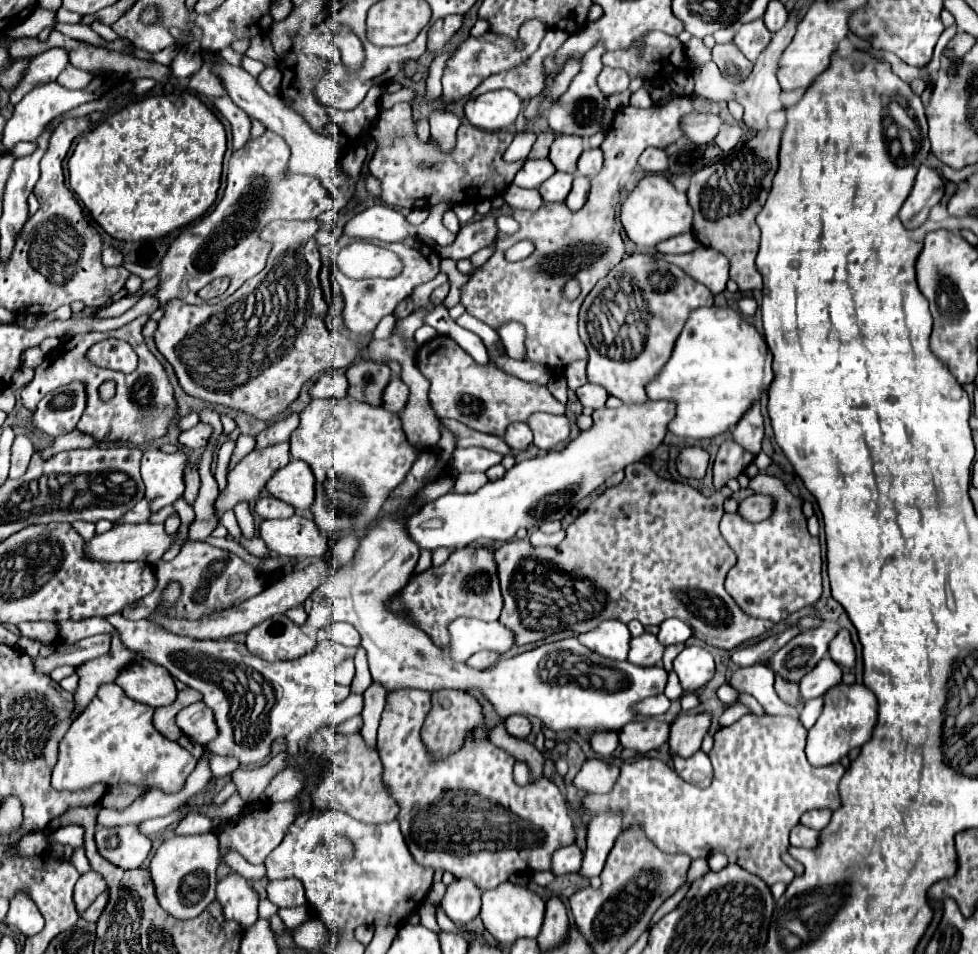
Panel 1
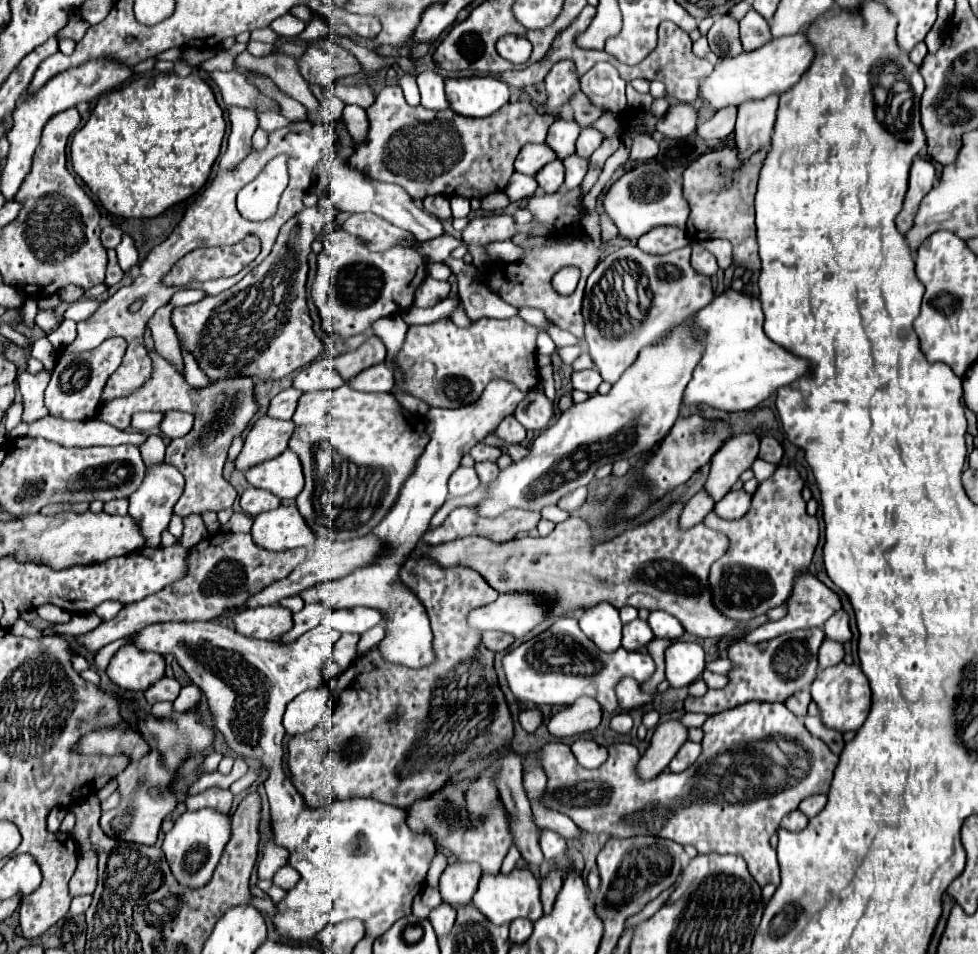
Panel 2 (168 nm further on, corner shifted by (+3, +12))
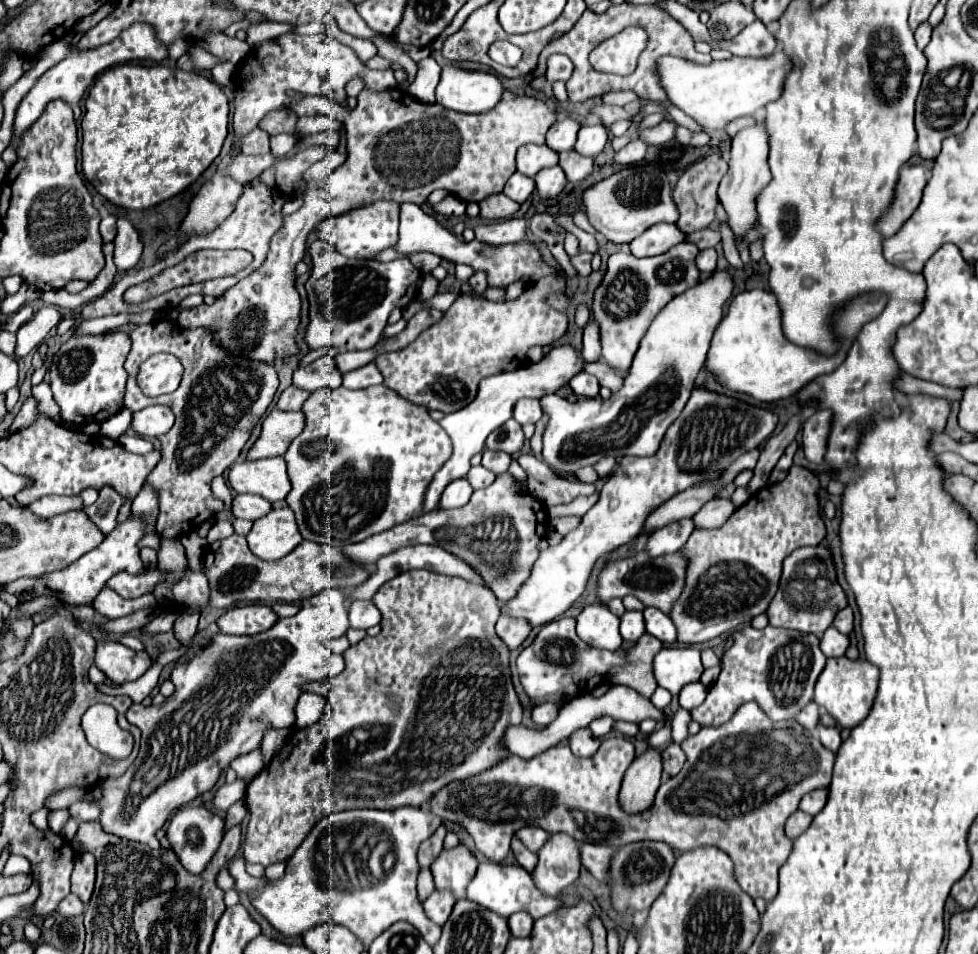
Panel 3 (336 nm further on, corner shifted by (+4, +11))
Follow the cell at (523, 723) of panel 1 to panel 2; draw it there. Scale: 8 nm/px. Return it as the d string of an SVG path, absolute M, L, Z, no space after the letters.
M538 707L526 709L520 713L520 725L524 727L526 733L534 733L540 723L542 723L542 711Z

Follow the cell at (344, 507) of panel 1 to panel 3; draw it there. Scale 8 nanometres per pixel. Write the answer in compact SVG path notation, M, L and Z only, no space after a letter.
M339 386L335 390L331 388L321 388L315 390L309 400L305 400L303 404L303 414L305 414L305 428L303 432L291 442L291 446L285 452L285 462L287 462L287 472L293 484L293 490L287 494L287 504L289 508L295 512L297 516L297 524L299 524L299 532L305 540L311 542L319 542L319 544L329 544L329 546L347 546L347 544L355 544L361 542L373 534L379 534L383 530L389 530L409 518L413 518L415 514L421 512L421 502L423 502L423 494L427 490L427 484L431 482L433 474L445 464L445 460L451 456L451 440L445 434L445 430L429 418L427 408L425 406L417 406L407 402L405 398L401 398L399 394L395 394L393 390L385 388L385 386L369 386L365 390L349 390L345 386Z

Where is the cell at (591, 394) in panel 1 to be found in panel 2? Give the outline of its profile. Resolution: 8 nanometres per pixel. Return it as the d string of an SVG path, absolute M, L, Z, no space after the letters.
M588 369L588 371L574 371L572 373L572 385L578 391L584 391L588 395L594 395L598 385L602 383L602 377L596 369Z

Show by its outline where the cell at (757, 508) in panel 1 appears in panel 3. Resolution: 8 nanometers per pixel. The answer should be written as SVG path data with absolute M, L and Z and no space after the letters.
M715 498L709 500L695 516L695 528L719 528L721 524L725 524L725 520L729 520L729 516L733 514L735 504L729 498Z

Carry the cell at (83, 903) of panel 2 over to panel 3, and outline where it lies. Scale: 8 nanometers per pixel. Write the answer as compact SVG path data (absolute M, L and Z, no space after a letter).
M69 894L69 896L59 904L57 912L59 912L61 916L79 916L79 914L85 912L85 904L79 900L79 896Z

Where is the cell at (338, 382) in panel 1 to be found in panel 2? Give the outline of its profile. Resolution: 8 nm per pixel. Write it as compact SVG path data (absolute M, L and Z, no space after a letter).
M324 355L312 361L294 377L294 387L300 391L330 391L344 385L344 379L338 375L334 367L334 359Z

